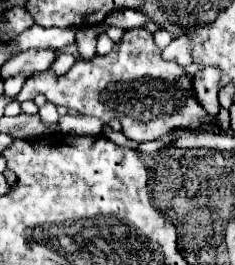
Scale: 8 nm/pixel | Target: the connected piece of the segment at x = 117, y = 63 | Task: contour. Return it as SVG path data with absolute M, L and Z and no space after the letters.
M145 28L125 32L121 42L117 42L107 56L77 60L63 76L57 76L49 68L27 78L17 94L17 100L33 100L37 94L43 94L57 106L95 116L103 124L109 124L109 120L119 120L123 134L135 142L157 140L173 128L197 130L203 126L219 126L217 116L211 116L197 102L197 96L193 94L193 76L185 74L183 66L165 62L161 58L161 48L157 48L153 40L153 34Z

